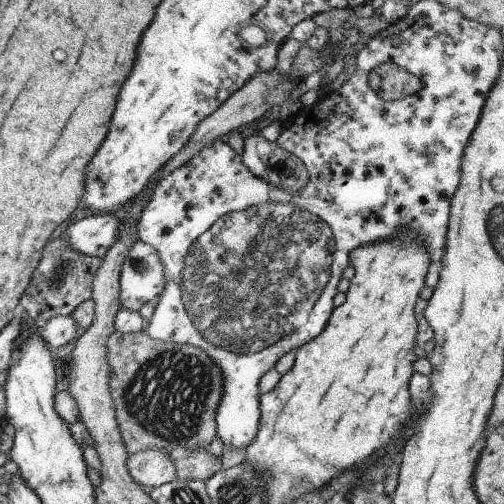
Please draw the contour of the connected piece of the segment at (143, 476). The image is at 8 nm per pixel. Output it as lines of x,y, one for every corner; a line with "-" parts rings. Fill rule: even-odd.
145,449
128,455
125,464
127,474
145,488
155,488
171,482
176,478
175,466
167,453
160,449

